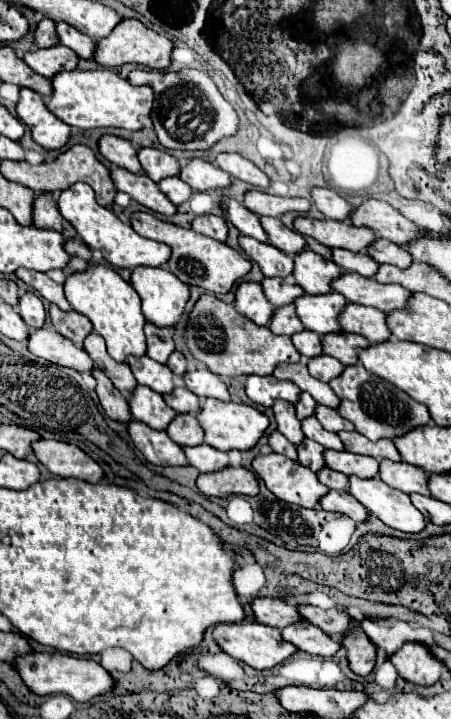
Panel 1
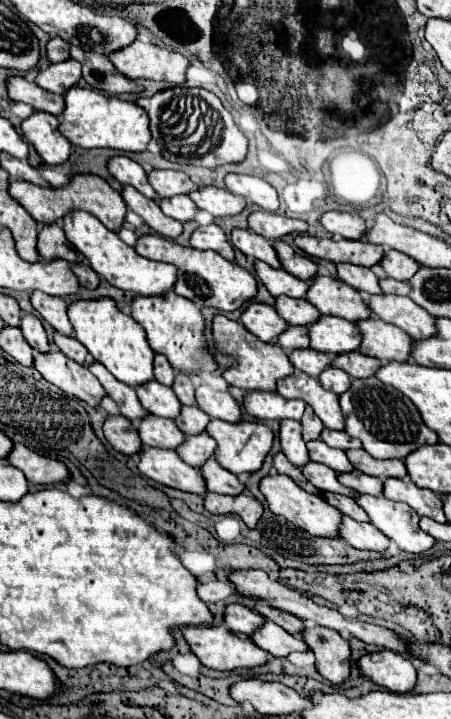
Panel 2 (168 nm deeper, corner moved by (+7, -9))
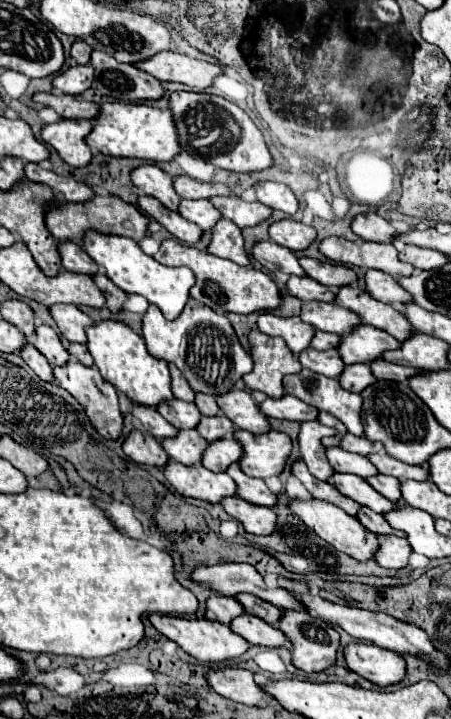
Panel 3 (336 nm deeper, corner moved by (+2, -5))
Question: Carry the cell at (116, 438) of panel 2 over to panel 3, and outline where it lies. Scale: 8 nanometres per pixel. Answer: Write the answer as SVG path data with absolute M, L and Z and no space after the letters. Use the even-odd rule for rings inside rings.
M139 429L131 431L131 435L123 441L123 451L135 463L143 463L143 465L159 467L159 469L163 469L169 463L169 455L161 447L161 443L149 433L145 433L143 437Z

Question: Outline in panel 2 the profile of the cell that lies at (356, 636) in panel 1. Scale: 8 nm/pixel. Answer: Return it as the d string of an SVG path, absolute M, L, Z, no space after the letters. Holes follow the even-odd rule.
M306 623L302 639L316 655L316 669L334 685L342 685L350 679L350 643L332 629L316 623Z

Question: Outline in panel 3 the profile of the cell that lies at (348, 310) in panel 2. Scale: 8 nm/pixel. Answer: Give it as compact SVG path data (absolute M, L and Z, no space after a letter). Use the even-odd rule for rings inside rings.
M353 283L353 287L341 287L337 293L337 305L355 311L361 315L363 323L387 331L401 343L415 333L403 313L399 313L393 305L373 299L363 287L359 287L359 283Z

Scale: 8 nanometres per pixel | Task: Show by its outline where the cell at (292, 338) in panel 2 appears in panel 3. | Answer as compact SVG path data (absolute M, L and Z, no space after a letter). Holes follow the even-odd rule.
M317 331L317 335L313 337L311 347L317 349L317 351L327 351L327 349L335 349L335 347L339 347L339 343L341 343L341 337L339 337L339 335Z

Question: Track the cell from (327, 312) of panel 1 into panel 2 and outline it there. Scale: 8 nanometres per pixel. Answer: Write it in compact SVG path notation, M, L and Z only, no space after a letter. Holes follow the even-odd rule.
M320 315L314 323L308 327L310 347L322 353L348 353L356 351L360 345L360 333L358 327L352 321L332 317L332 315Z

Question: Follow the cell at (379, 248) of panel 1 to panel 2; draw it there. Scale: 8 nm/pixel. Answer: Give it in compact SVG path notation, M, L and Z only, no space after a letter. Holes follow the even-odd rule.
M388 251L388 253L382 257L380 267L386 271L388 277L398 279L398 281L406 281L406 279L410 279L410 277L418 271L420 263L416 263L416 261L414 261L412 257L408 257L408 255L402 255L400 251Z

